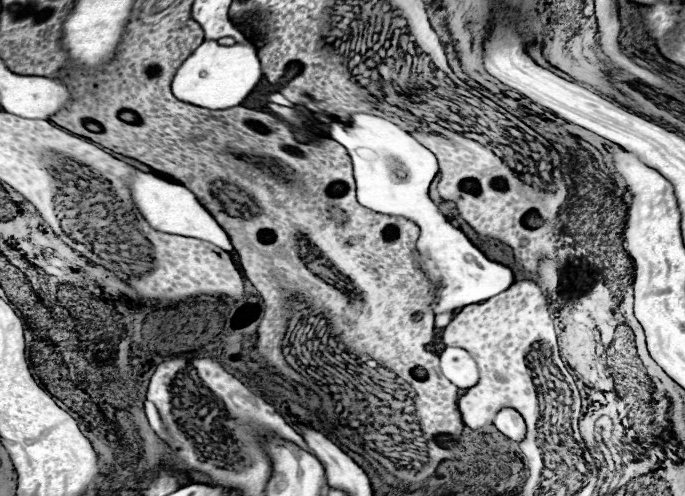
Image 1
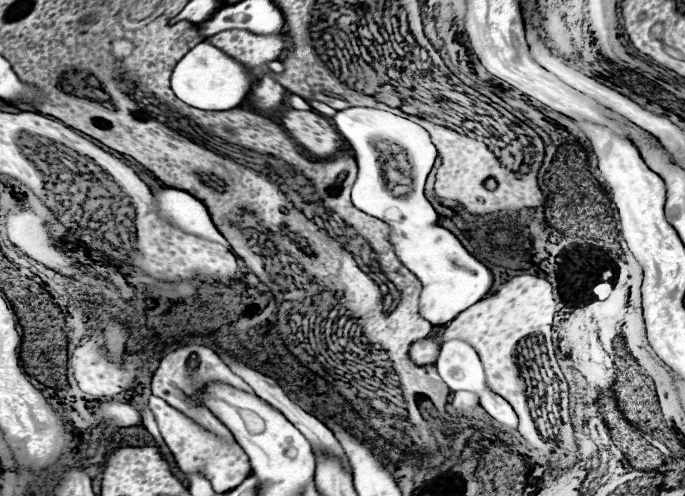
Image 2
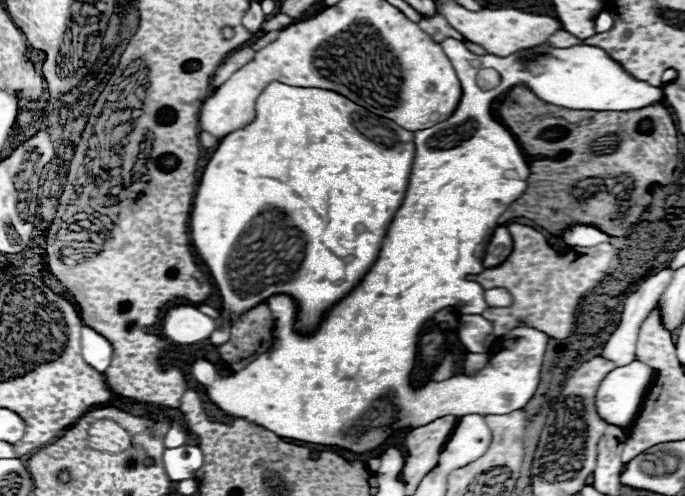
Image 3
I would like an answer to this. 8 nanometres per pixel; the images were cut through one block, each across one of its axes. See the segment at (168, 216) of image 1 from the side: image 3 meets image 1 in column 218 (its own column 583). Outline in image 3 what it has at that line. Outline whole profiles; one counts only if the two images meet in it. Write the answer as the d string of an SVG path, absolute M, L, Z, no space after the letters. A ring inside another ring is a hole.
M574 226L574 228L568 228L564 234L564 242L568 246L582 246L582 248L598 246L608 240L610 240L610 236L606 236L604 232L600 232L592 226Z

